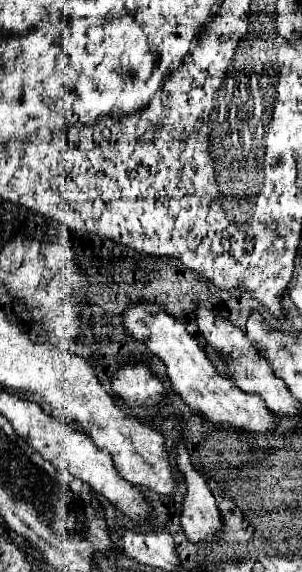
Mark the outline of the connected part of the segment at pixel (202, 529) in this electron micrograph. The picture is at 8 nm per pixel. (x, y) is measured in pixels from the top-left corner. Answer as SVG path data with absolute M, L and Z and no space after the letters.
M181 445L177 447L177 467L179 471L185 475L185 481L187 481L187 495L185 495L185 501L181 505L181 525L183 525L183 531L187 535L187 539L191 543L205 543L205 541L211 541L213 535L219 535L223 531L223 519L221 519L221 513L215 505L215 497L211 495L205 479L193 469L191 465L191 459L189 459L189 453L187 449Z

